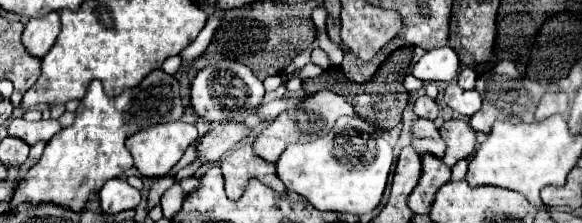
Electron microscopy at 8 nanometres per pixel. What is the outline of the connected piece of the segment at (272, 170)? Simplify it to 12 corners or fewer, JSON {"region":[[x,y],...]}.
{"region":[[252,144],[226,154],[220,168],[226,194],[242,196],[250,178],[276,192],[286,190],[272,162],[260,160]]}

